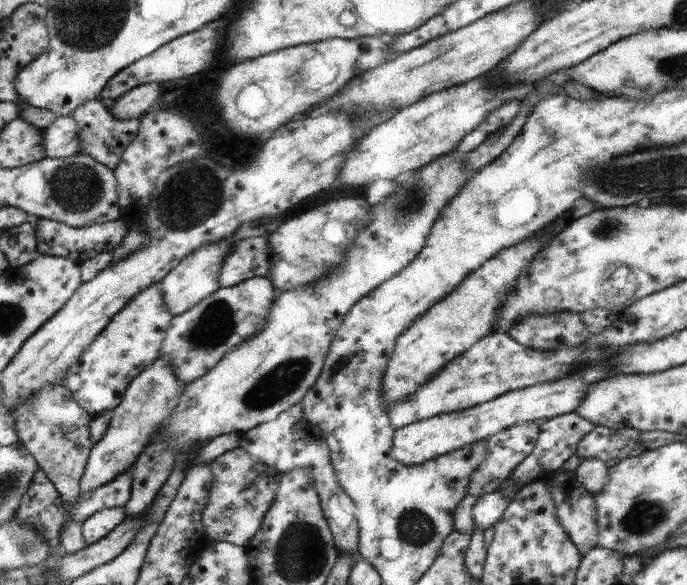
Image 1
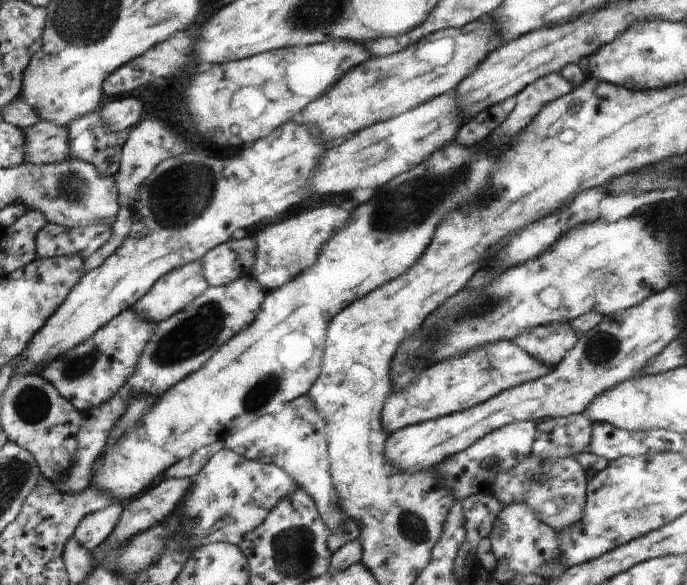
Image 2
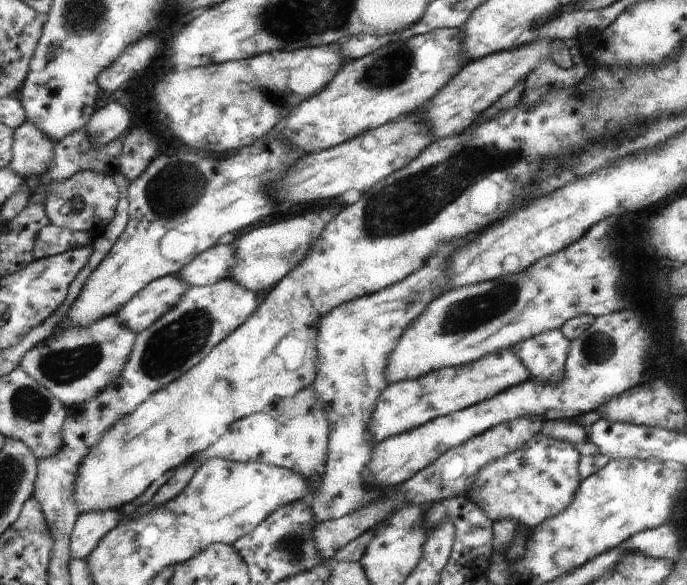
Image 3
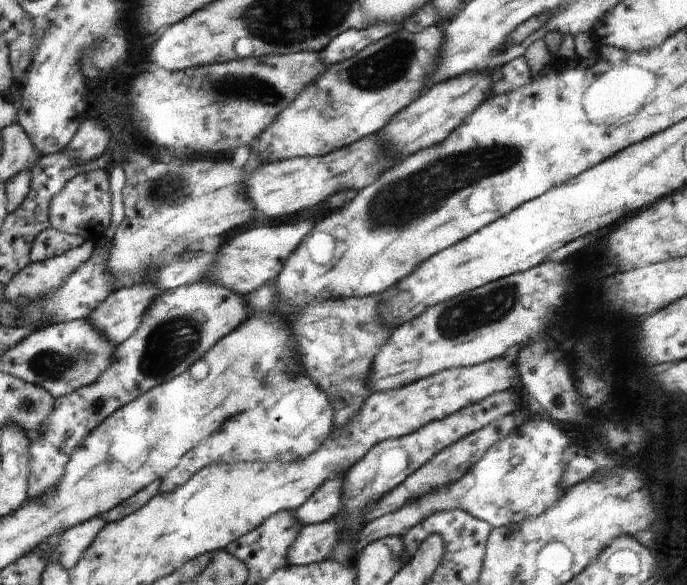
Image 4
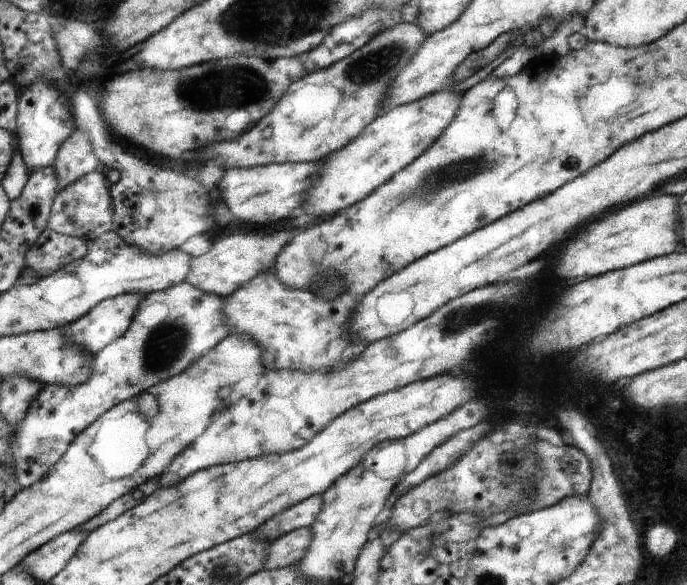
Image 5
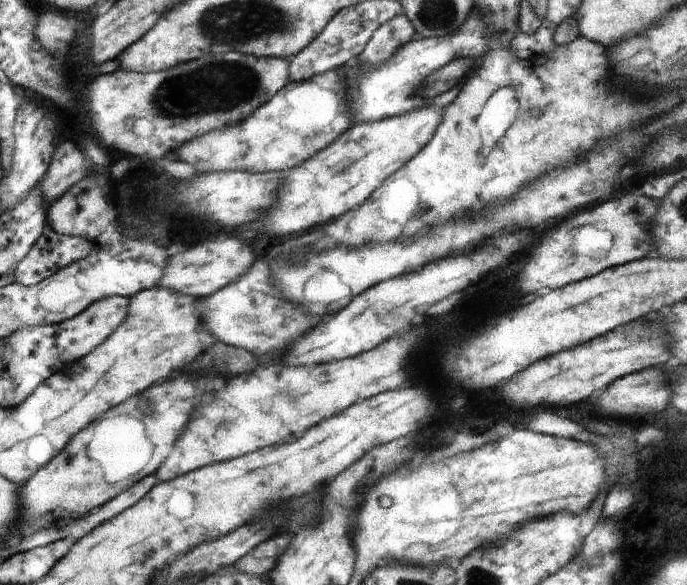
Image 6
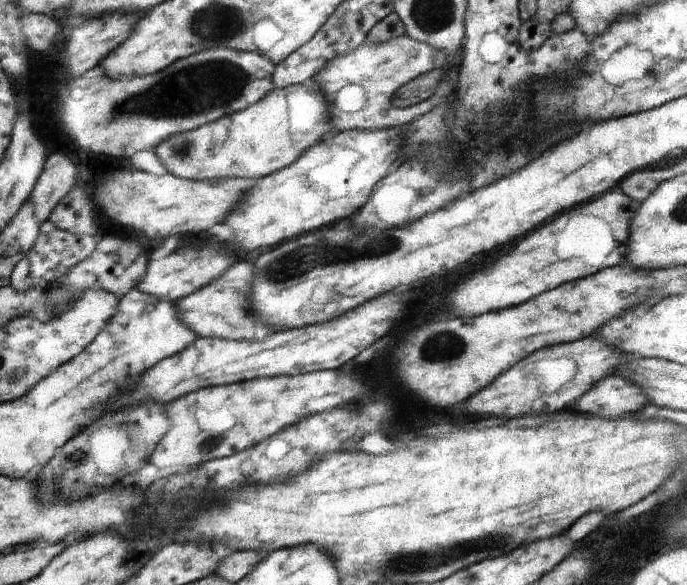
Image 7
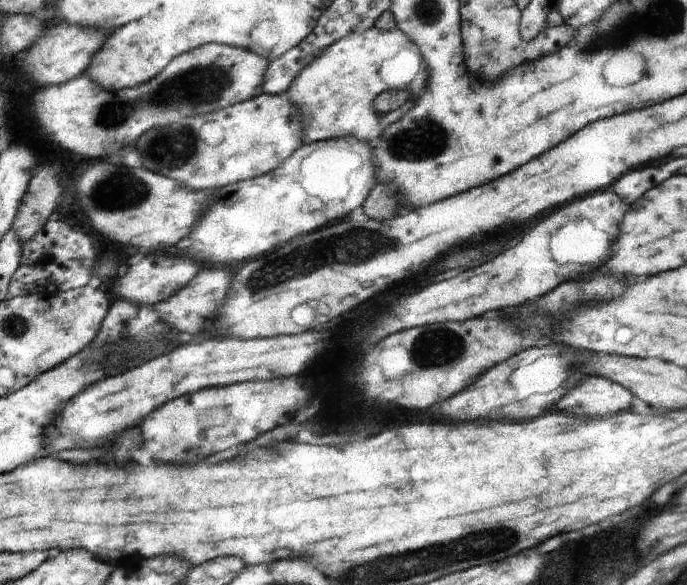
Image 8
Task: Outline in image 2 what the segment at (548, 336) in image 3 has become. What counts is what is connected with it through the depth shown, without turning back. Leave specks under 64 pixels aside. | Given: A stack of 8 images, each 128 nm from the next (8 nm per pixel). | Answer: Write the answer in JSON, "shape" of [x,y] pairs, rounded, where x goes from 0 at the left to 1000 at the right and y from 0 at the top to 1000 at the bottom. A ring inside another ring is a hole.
{"shape":[[[803,550],[766,564],[763,571],[751,574],[747,585],[771,609],[808,627],[836,595],[841,576],[827,550]]]}

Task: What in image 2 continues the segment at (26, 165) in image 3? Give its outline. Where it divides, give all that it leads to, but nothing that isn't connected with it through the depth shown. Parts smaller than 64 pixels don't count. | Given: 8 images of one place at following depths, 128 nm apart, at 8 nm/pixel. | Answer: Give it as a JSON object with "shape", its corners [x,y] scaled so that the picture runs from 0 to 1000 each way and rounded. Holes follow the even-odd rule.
{"shape":[[[61,203],[52,215],[41,219],[41,270],[47,280],[87,280],[103,270],[102,244],[106,236],[96,215]]]}

